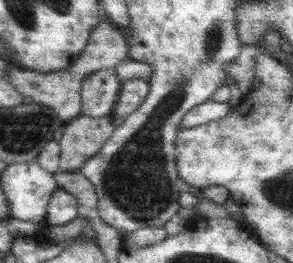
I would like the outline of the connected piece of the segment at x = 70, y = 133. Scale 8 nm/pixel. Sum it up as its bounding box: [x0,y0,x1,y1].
[59,113,117,172]

